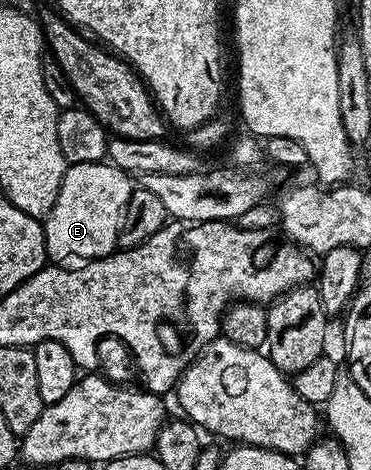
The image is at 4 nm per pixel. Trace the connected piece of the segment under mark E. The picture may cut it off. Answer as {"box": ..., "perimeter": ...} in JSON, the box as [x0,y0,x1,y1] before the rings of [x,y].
{"box":[46,161,136,265],"perimeter":[[[109,161],[100,163],[71,163],[66,168],[56,205],[46,215],[46,253],[55,264],[62,265],[66,259],[89,261],[113,255],[118,247],[118,232],[130,194],[136,190],[130,184],[131,176]]]}

